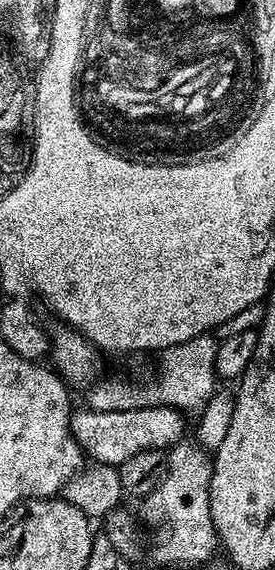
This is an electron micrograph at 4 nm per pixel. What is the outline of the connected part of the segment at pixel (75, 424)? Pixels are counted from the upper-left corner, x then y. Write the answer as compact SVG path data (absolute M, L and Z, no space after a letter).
M141 406L133 409L125 409L115 412L95 412L86 409L74 410L69 417L69 434L72 435L86 456L89 455L94 464L120 468L122 463L131 461L144 451L164 451L168 452L170 448L176 446L186 438L185 433L186 416L178 410L173 410L167 406Z

